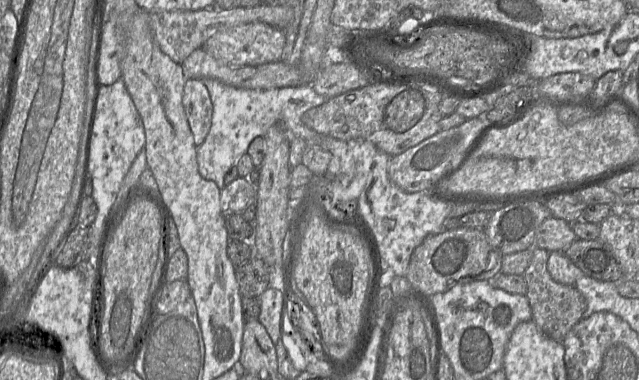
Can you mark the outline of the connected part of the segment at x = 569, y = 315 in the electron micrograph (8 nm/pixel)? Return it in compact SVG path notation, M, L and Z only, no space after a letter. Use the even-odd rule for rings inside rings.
M534 247L529 266L523 273L527 284L526 297L532 311L532 321L549 337L562 341L572 327L582 319L586 308L583 295L574 285L556 282L547 270L549 251Z

